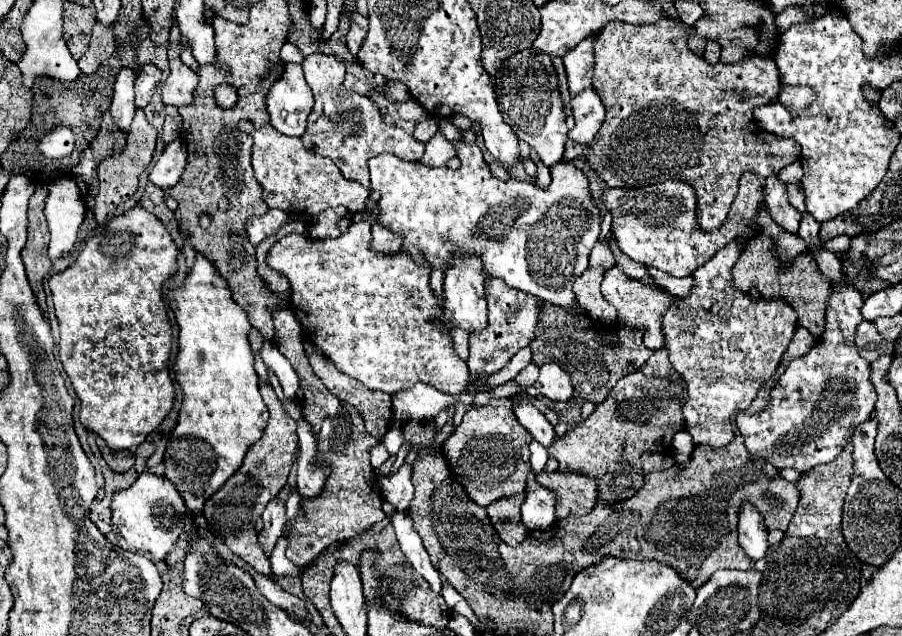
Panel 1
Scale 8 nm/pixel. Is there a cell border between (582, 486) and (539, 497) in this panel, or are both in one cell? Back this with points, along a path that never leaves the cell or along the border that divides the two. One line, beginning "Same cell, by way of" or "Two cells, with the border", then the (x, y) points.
Two cells, with the border (537, 474), (538, 483), (540, 485), (543, 485), (546, 489), (549, 489), (549, 492), (553, 492), (553, 494), (556, 496), (556, 521)

